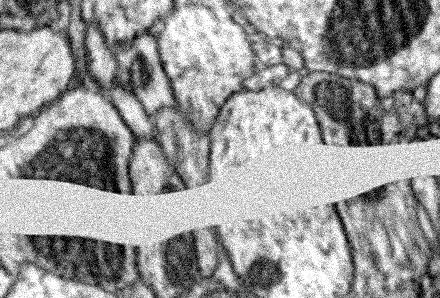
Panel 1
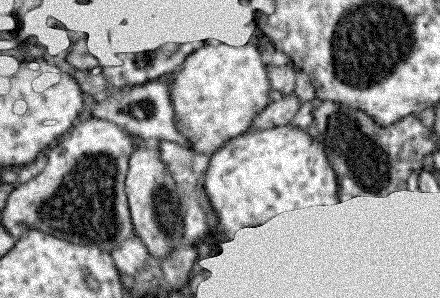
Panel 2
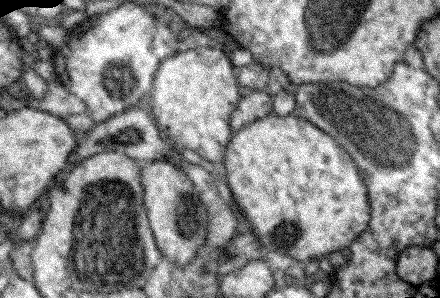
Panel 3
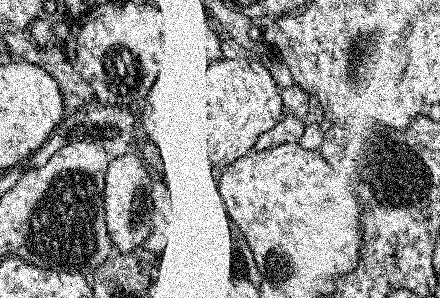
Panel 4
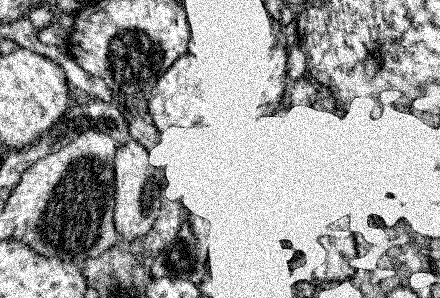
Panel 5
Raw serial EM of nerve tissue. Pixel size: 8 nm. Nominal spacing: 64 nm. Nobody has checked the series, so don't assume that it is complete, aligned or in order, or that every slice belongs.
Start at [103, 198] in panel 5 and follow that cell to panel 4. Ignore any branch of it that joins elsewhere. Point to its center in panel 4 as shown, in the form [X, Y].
[56, 217]

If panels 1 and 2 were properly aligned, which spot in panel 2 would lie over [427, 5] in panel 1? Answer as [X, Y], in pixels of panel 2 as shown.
[419, 30]

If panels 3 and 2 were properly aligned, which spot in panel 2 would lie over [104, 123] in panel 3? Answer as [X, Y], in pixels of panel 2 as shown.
[118, 93]

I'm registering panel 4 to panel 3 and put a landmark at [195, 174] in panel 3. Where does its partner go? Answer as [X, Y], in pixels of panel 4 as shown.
[154, 177]

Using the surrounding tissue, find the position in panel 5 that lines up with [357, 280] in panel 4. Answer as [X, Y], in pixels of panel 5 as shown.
[358, 281]

